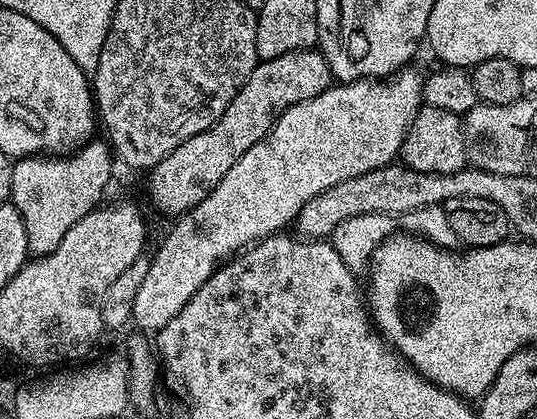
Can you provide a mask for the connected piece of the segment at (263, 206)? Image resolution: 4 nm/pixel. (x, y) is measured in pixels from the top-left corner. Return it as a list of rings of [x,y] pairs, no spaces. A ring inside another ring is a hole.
[[[403,69],[385,79],[359,79],[357,83],[332,85],[324,93],[309,99],[307,103],[298,103],[295,107],[289,107],[287,111],[278,116],[274,121],[273,129],[260,142],[252,145],[252,149],[248,149],[248,153],[244,153],[244,157],[240,157],[240,161],[236,161],[236,165],[232,165],[232,169],[228,169],[228,173],[224,173],[220,185],[216,185],[216,189],[212,189],[212,193],[208,193],[208,197],[204,197],[204,201],[200,201],[200,205],[196,205],[190,211],[185,212],[175,222],[179,223],[167,233],[166,240],[158,247],[158,252],[153,252],[148,265],[148,274],[144,276],[144,282],[141,283],[140,290],[129,306],[133,326],[136,325],[140,330],[150,331],[150,333],[158,332],[161,327],[168,325],[168,321],[172,321],[176,317],[176,313],[180,313],[180,309],[184,309],[184,305],[194,296],[196,289],[200,289],[200,285],[204,285],[204,281],[208,281],[208,277],[212,277],[212,273],[218,270],[223,261],[229,260],[243,249],[257,244],[259,241],[267,239],[269,235],[277,235],[283,229],[289,228],[286,226],[289,223],[291,226],[297,220],[300,209],[304,209],[304,205],[308,205],[308,201],[312,201],[312,197],[324,193],[332,185],[355,179],[364,173],[374,171],[377,167],[391,166],[399,158],[404,137],[408,133],[412,121],[418,116],[418,110],[424,105],[422,102],[423,72],[410,70]]]

